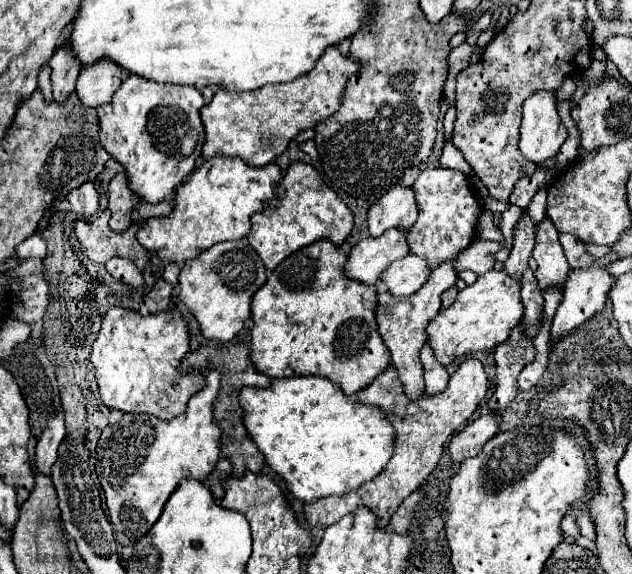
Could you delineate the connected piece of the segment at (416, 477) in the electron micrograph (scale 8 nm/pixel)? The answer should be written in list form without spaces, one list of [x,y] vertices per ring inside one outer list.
[[[473,357],[465,359],[459,365],[459,369],[451,375],[447,389],[441,395],[437,395],[437,397],[421,395],[413,403],[409,403],[405,399],[397,371],[393,367],[389,367],[369,387],[361,389],[355,395],[355,401],[363,403],[363,405],[379,407],[385,413],[385,417],[389,417],[389,423],[395,425],[393,457],[389,459],[385,469],[375,479],[367,481],[359,489],[349,491],[341,497],[325,497],[311,505],[305,505],[303,513],[305,513],[307,523],[329,527],[333,521],[339,521],[339,517],[353,513],[357,507],[369,507],[377,515],[377,527],[385,527],[389,523],[391,515],[401,505],[401,501],[405,497],[409,497],[415,489],[419,489],[425,483],[425,479],[433,473],[433,469],[437,467],[437,463],[441,459],[447,439],[473,415],[473,411],[477,409],[477,405],[481,403],[485,393],[487,393],[485,369]]]

